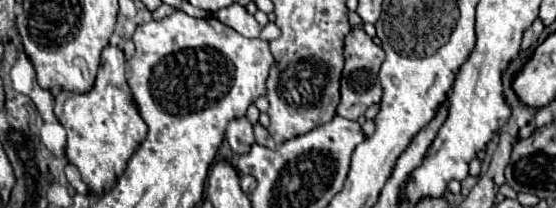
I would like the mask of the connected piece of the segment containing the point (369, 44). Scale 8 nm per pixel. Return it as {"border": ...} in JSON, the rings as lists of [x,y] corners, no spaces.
{"border":[[[359,27],[351,29],[351,33],[345,37],[345,69],[341,77],[341,103],[337,107],[337,113],[345,119],[357,121],[365,113],[367,107],[381,101],[381,83],[379,83],[379,67],[385,59],[385,53],[375,41]]]}

